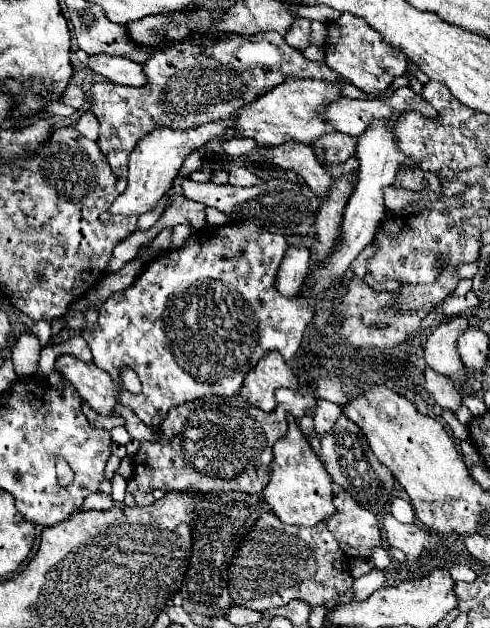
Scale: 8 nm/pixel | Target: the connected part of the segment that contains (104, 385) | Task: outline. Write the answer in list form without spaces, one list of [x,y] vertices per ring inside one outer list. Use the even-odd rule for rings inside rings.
[[[72,354],[56,358],[54,368],[70,380],[80,398],[88,402],[98,414],[112,414],[116,406],[116,386],[108,372],[102,372],[94,362],[86,364]]]

